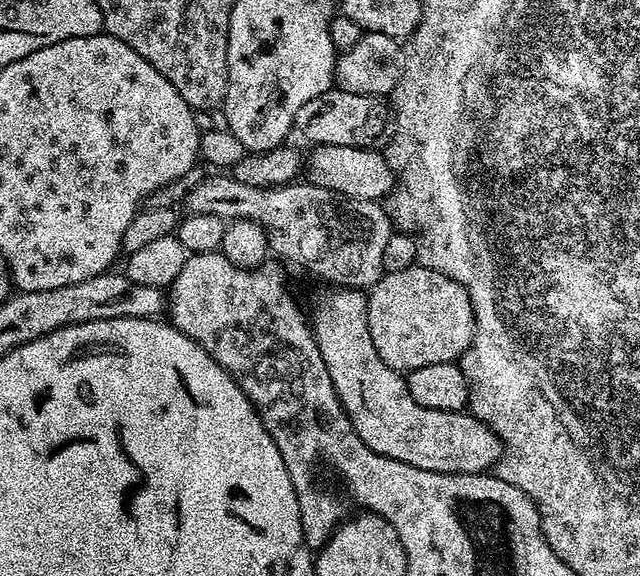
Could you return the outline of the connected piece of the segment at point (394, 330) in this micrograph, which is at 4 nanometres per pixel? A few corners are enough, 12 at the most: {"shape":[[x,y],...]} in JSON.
{"shape":[[430,267],[386,273],[367,298],[379,357],[408,373],[460,360],[467,289]]}

